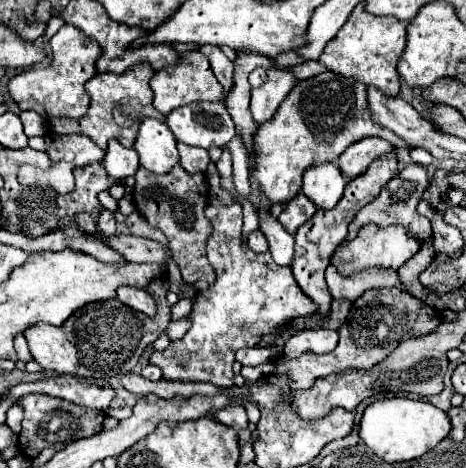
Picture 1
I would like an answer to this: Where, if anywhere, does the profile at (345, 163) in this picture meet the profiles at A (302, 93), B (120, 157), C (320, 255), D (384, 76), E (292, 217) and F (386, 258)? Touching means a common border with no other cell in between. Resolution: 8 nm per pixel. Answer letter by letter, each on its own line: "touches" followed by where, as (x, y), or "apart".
A: touches (361, 139)
B: apart
C: touches (370, 163)
D: apart
E: apart
F: apart

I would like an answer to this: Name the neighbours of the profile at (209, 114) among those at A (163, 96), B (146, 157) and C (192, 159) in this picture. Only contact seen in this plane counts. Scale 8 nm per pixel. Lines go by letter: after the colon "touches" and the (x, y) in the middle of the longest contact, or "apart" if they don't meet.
A: touches (192, 103)
B: touches (171, 131)
C: touches (193, 145)

